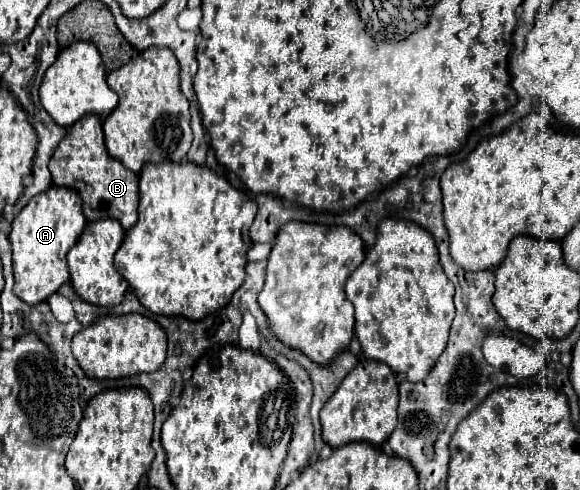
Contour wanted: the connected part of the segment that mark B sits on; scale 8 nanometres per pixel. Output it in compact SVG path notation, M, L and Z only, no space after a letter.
M84 115L80 121L76 121L76 123L68 129L68 137L64 137L64 141L60 141L56 153L52 155L50 173L52 173L54 185L70 187L70 189L76 189L76 191L80 193L84 217L86 217L88 221L116 219L116 221L120 221L120 225L122 225L126 231L136 225L136 221L138 221L138 175L132 173L128 167L124 167L120 161L116 161L114 157L108 155L106 145L104 145L102 119L100 119L98 115Z

